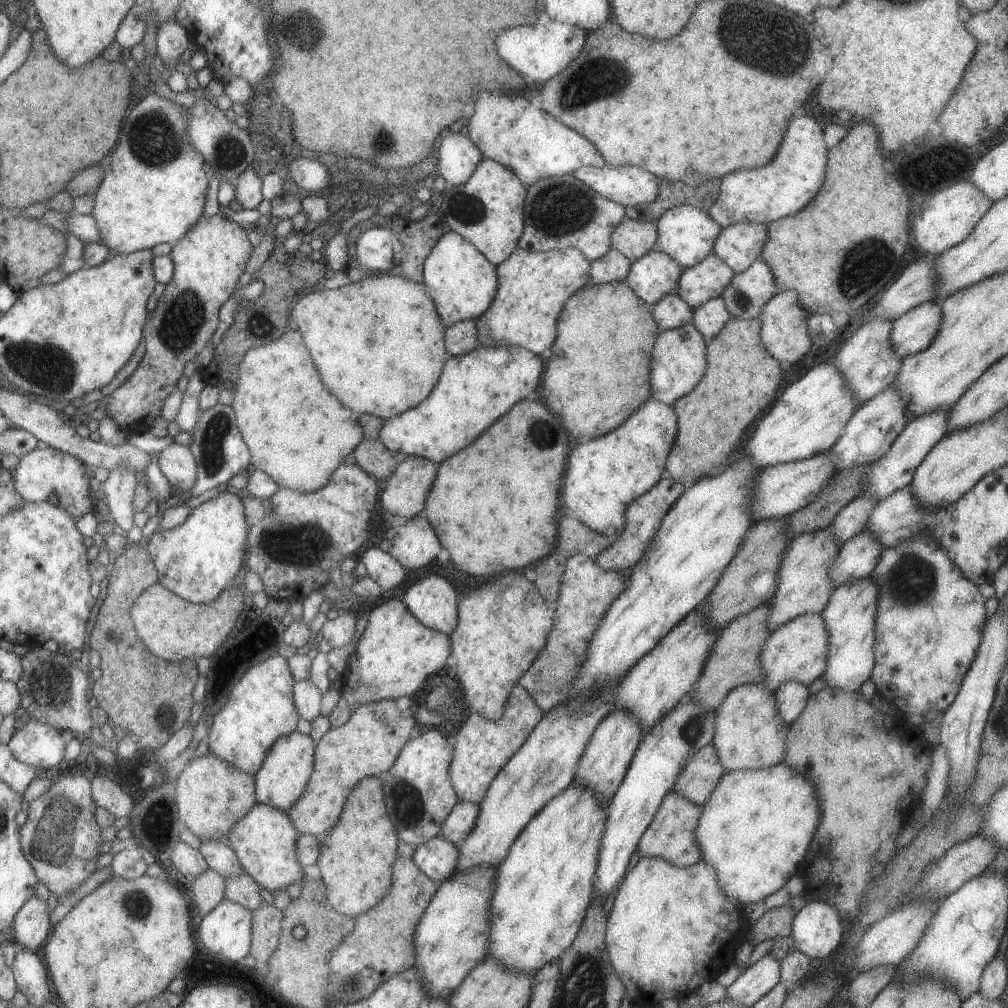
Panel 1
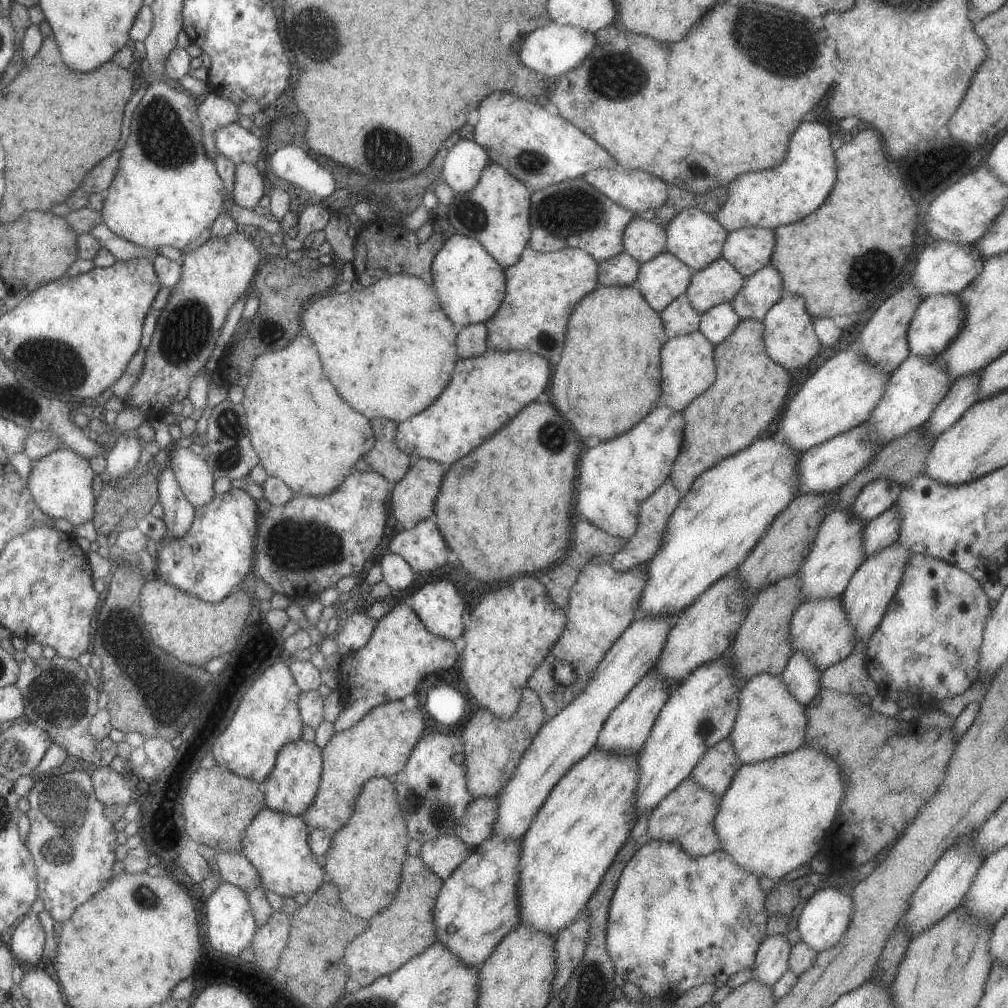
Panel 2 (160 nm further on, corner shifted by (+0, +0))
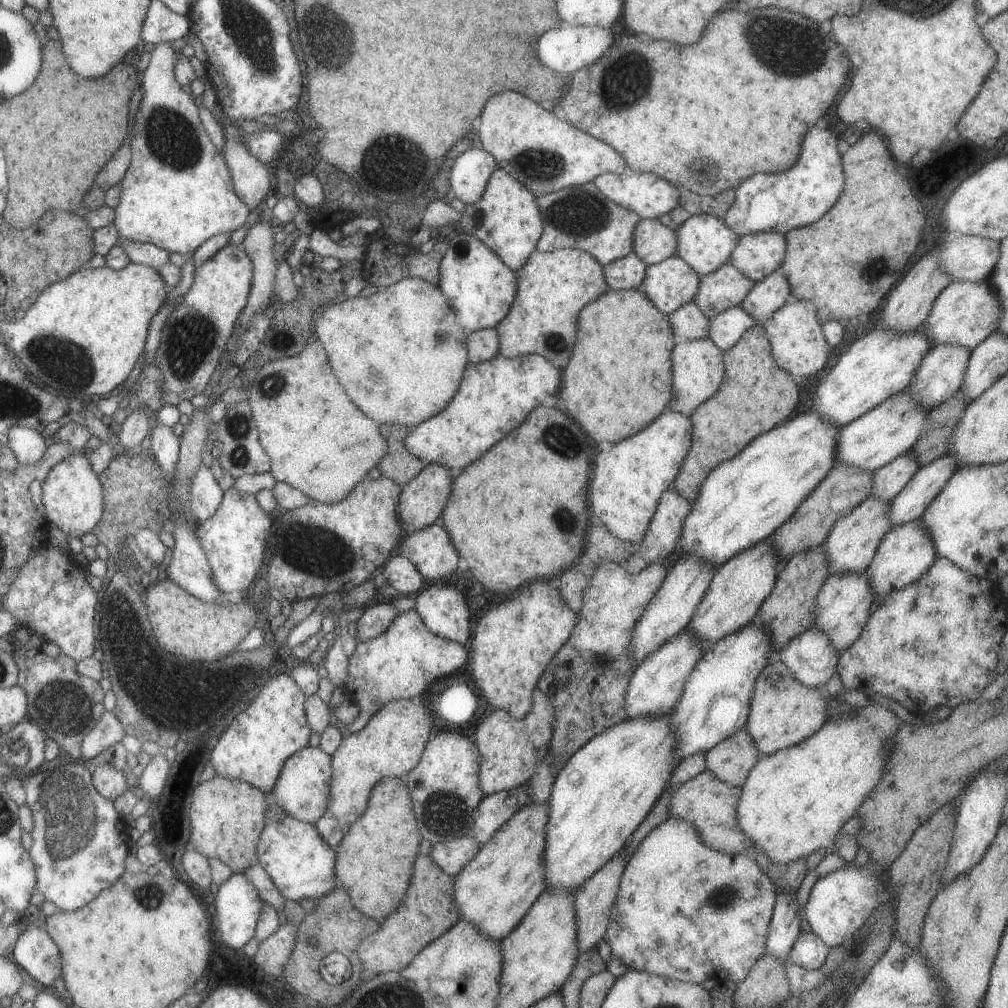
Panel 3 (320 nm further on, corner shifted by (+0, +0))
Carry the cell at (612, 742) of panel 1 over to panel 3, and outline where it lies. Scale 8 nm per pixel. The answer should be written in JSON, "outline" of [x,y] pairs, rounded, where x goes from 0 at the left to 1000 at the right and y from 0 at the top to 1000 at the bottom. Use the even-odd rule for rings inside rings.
{"outline":[[[684,622],[663,633],[647,645],[630,663],[620,686],[619,703],[621,712],[646,709],[651,711],[668,704],[677,688],[679,679],[688,661],[698,648],[696,637],[688,632]]]}

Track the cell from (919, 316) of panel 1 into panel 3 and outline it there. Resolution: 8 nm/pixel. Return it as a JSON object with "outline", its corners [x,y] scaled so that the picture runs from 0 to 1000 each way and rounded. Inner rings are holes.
{"outline":[[[945,278],[929,294],[914,327],[921,333],[925,343],[932,340],[944,341],[963,347],[990,327],[993,313],[994,306],[990,294],[979,278],[971,280]]]}

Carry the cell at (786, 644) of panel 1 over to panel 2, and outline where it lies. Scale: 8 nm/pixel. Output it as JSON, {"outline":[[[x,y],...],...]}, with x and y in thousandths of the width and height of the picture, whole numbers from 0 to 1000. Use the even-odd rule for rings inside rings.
{"outline":[[[818,592],[795,596],[785,610],[782,633],[789,646],[798,647],[814,665],[840,653],[849,641],[846,622],[843,620],[834,592]]]}

